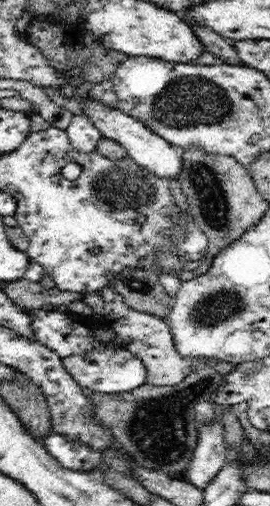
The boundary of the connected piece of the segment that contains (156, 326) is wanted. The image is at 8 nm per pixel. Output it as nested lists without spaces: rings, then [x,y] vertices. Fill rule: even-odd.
[[[111,285],[103,288],[99,293],[103,297],[108,326],[115,331],[123,346],[127,346],[128,350],[142,361],[147,372],[146,382],[156,386],[174,386],[190,375],[192,359],[185,358],[177,352],[173,334],[165,319],[152,315],[152,313],[132,310],[125,303],[123,296]]]

